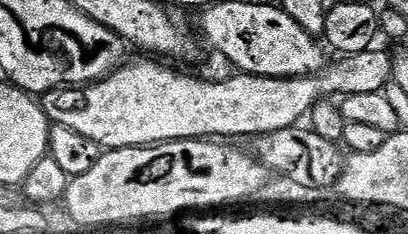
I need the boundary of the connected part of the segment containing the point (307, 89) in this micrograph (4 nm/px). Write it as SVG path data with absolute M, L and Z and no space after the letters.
M377 49L336 57L336 62L328 61L318 74L300 78L266 78L235 72L224 82L206 82L170 70L159 60L127 60L97 82L47 91L42 95L41 105L54 125L73 128L73 132L89 136L89 140L107 150L155 146L158 142L180 142L186 138L250 140L258 134L299 126L319 101L334 99L334 94L384 91L392 81L392 55Z

